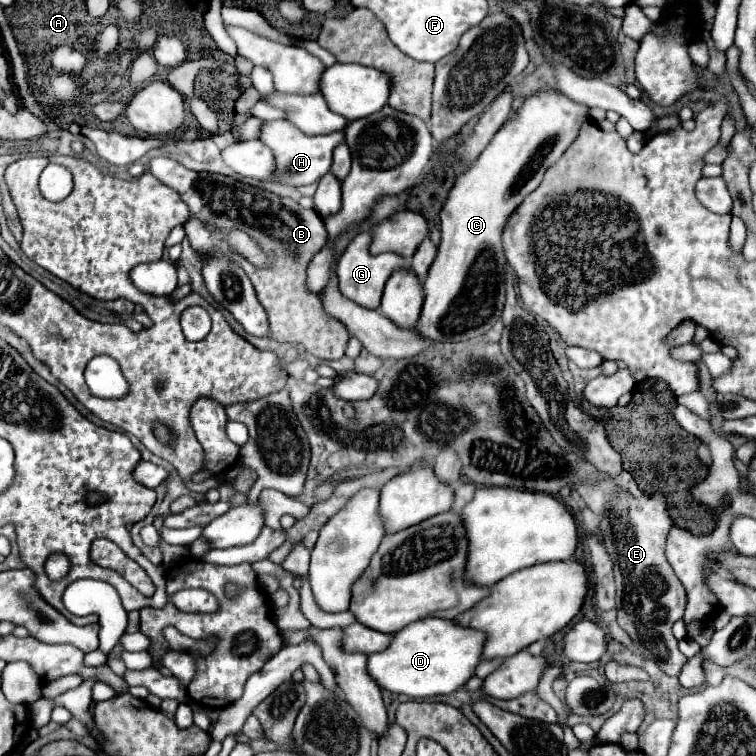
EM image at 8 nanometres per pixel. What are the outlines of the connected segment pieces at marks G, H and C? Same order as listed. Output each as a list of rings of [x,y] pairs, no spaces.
[[[361,232],[355,236],[355,240],[345,248],[343,256],[339,258],[339,266],[337,266],[337,278],[339,278],[339,290],[345,298],[357,302],[359,306],[365,308],[377,308],[381,302],[381,294],[383,294],[383,286],[387,282],[387,278],[395,272],[395,270],[407,270],[409,264],[405,258],[401,258],[399,254],[393,252],[385,252],[385,254],[377,254],[373,256],[369,252],[369,244],[371,244],[371,234],[369,232]]]
[[[277,120],[277,122],[265,122],[261,130],[261,142],[271,146],[275,150],[275,162],[279,170],[277,182],[289,184],[289,186],[303,186],[303,184],[313,184],[321,176],[325,176],[331,168],[331,156],[333,148],[345,142],[345,132],[333,132],[325,136],[309,136],[301,132],[297,126],[293,126],[287,120]]]
[[[541,88],[535,94],[527,96],[523,106],[509,118],[497,134],[491,138],[491,142],[485,146],[485,150],[479,154],[479,158],[457,176],[443,208],[441,208],[441,246],[439,254],[425,278],[425,304],[419,318],[419,332],[425,338],[431,338],[433,342],[455,342],[455,340],[469,340],[475,336],[485,334],[503,312],[505,304],[505,256],[503,256],[503,244],[501,234],[509,220],[509,216],[515,212],[515,208],[525,200],[527,194],[531,194],[543,180],[545,170],[563,156],[563,152],[571,146],[571,142],[577,138],[579,128],[589,120],[589,108],[583,104],[577,104],[569,100],[565,94],[561,94],[555,88]]]

